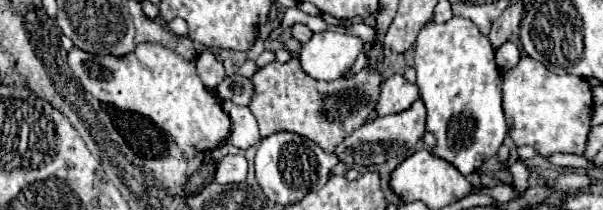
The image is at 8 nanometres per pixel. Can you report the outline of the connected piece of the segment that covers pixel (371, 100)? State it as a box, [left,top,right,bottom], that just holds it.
[248,58,384,154]

